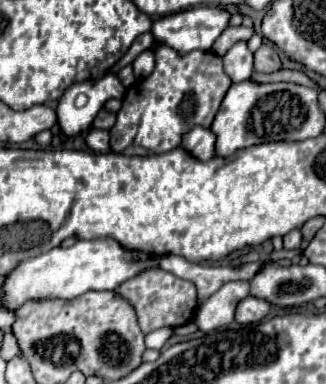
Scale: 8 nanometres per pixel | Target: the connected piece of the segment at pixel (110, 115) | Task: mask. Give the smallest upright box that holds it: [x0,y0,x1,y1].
[92,108,116,130]

